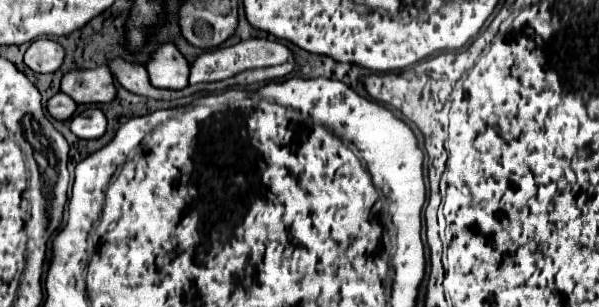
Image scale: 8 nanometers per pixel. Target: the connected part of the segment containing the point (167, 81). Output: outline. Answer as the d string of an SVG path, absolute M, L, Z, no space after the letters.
M165 42L159 44L147 58L145 68L149 72L149 82L155 88L171 88L181 90L189 82L189 62L177 50L175 44Z

